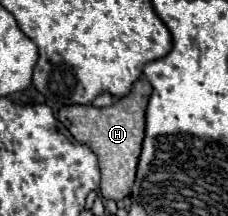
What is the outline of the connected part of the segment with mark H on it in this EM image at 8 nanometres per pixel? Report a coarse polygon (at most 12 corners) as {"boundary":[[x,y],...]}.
{"boundary":[[151,84],[107,108],[73,104],[59,122],[99,158],[101,194],[129,196]]}

